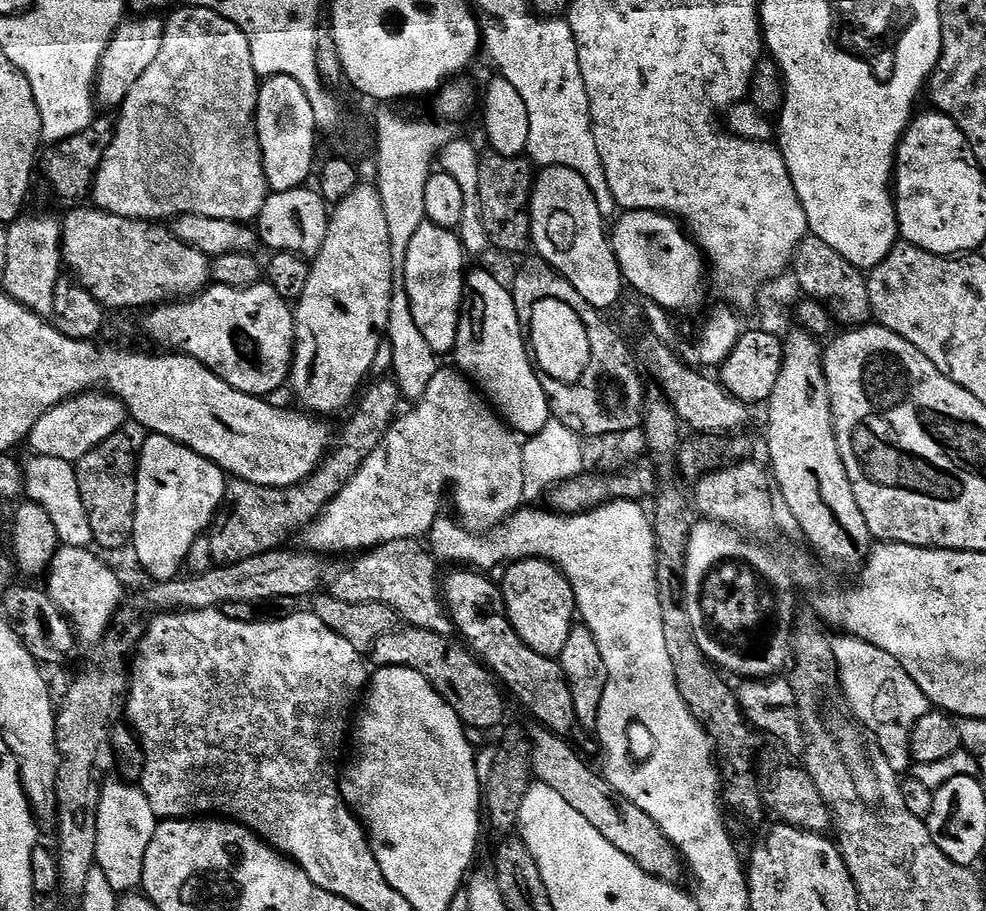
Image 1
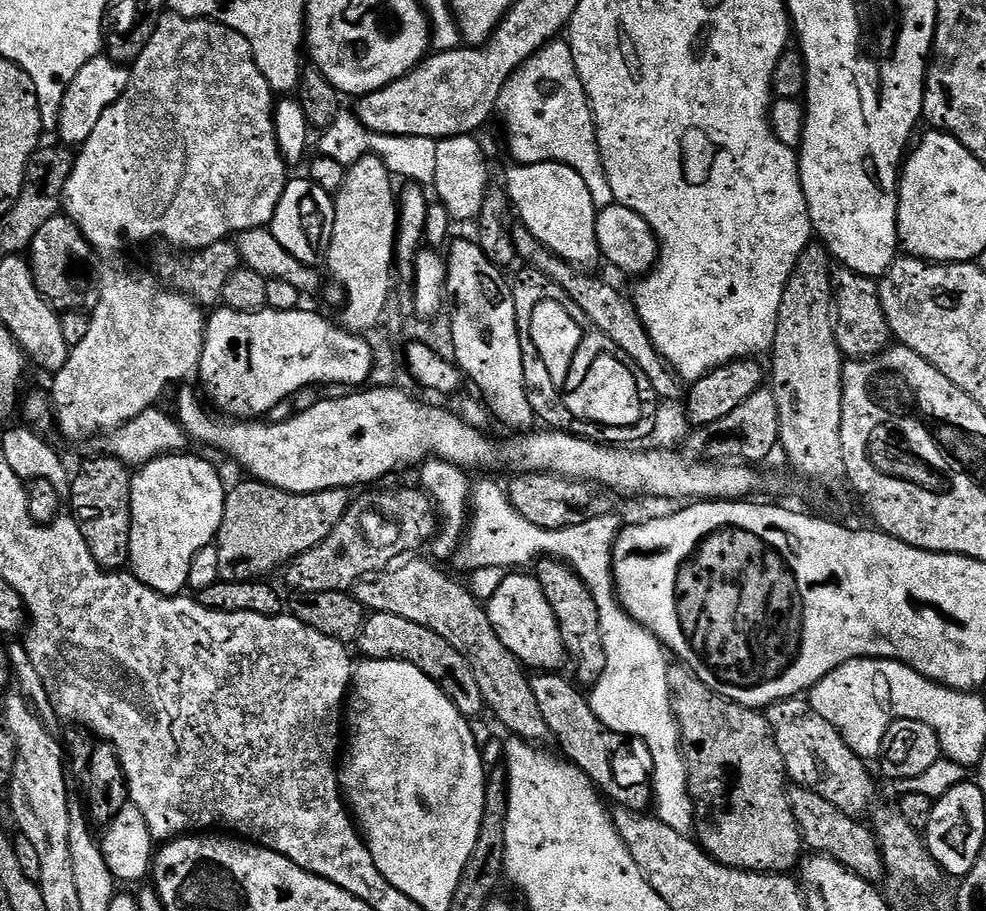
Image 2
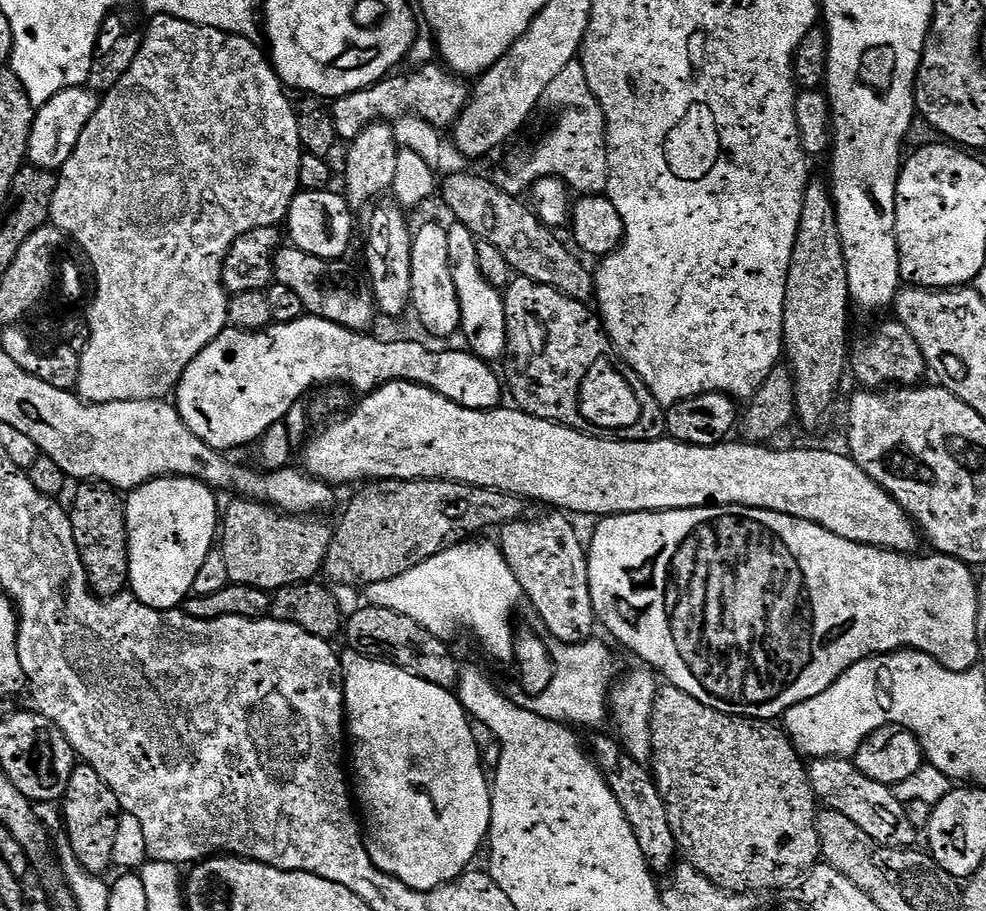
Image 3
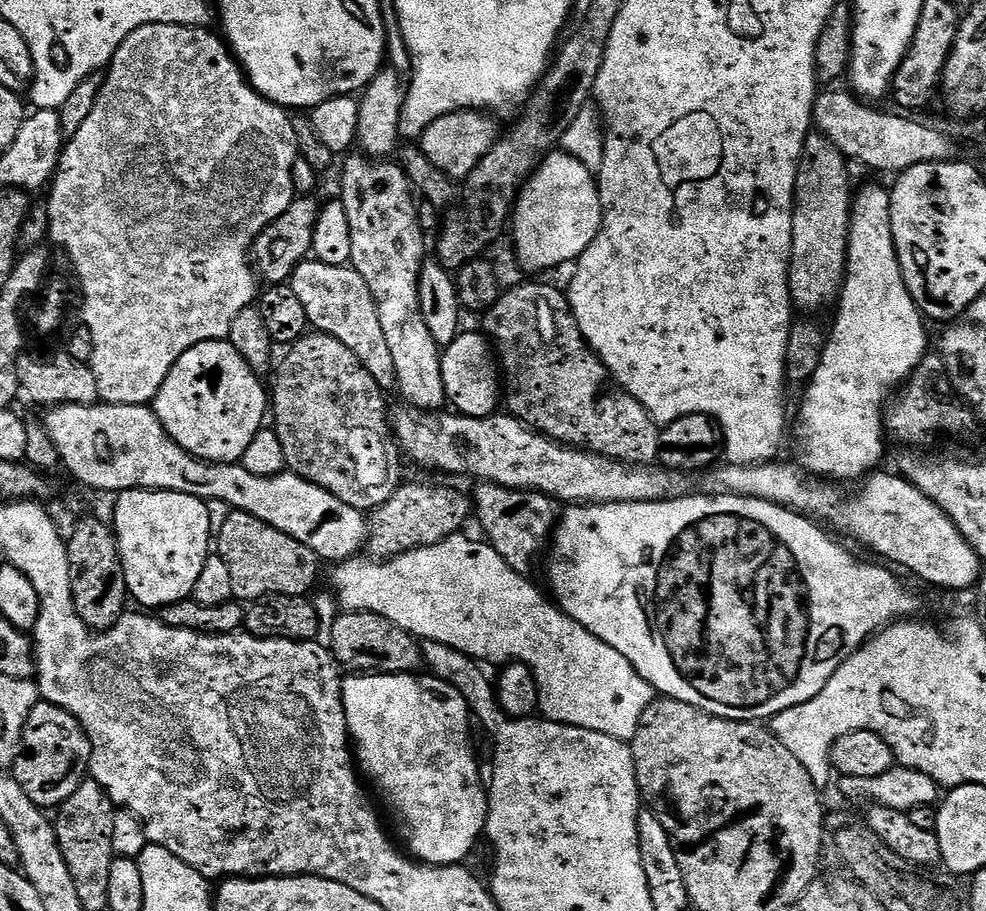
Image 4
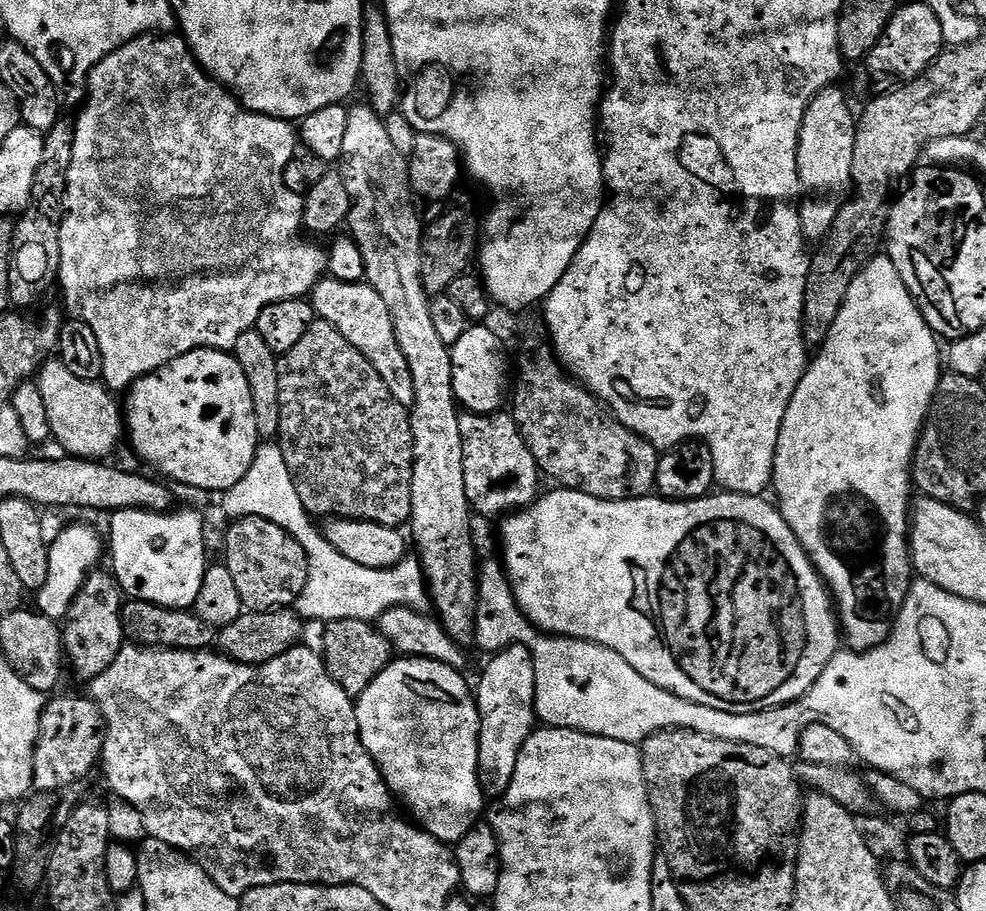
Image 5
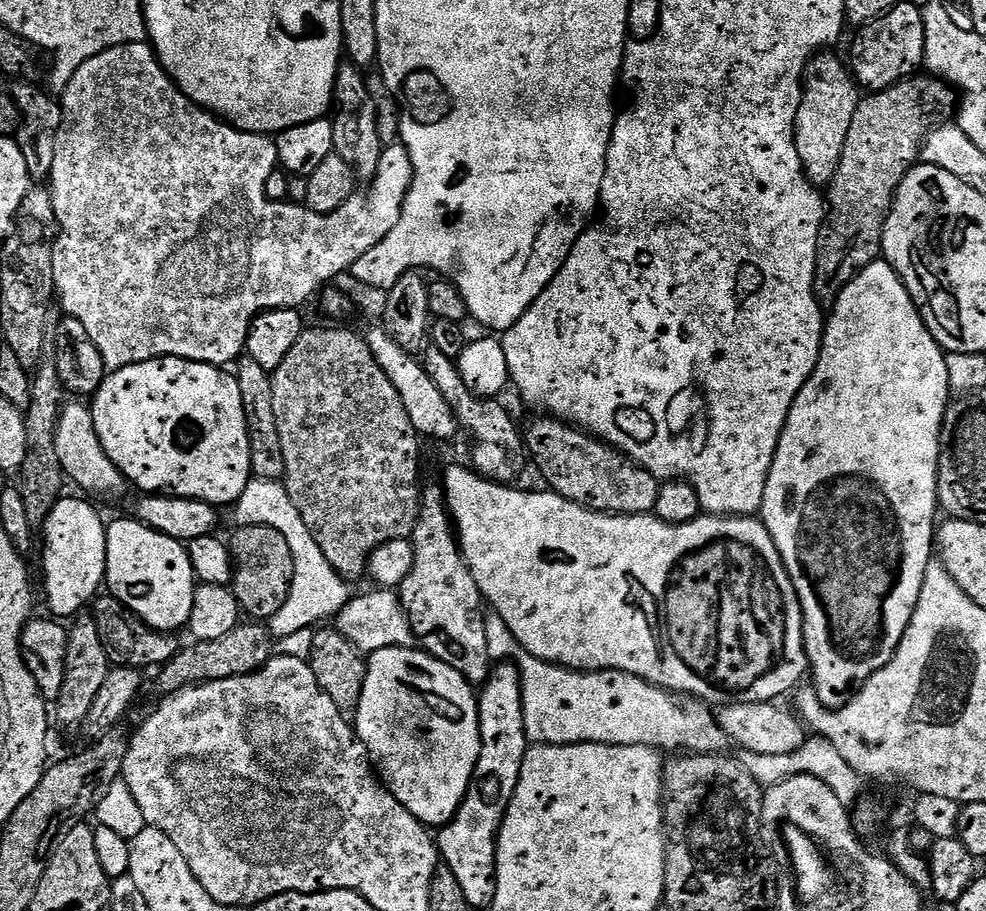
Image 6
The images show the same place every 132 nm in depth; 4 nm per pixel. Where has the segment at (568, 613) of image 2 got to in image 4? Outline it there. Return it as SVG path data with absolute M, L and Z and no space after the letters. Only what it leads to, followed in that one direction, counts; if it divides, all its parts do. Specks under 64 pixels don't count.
M480 482L475 485L474 512L480 515L483 535L509 566L518 573L531 573L532 563L540 551L549 547L558 523L557 501L545 492L530 492L526 488L503 488L500 484Z

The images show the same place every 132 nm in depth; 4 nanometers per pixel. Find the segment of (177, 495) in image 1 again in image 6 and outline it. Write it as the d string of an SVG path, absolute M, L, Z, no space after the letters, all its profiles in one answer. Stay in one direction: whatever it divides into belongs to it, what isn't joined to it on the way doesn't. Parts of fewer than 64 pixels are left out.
M139 518L114 522L112 520L107 525L107 531L108 557L105 564L107 591L121 600L136 616L141 616L150 627L169 634L180 630L176 628L183 629L190 618L190 610L194 610L194 594L198 583L189 549L175 537L160 532Z

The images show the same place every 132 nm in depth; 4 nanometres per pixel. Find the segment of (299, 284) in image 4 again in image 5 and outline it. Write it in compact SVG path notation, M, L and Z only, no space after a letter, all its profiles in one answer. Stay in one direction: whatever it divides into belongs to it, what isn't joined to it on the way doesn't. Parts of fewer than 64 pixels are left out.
M325 278L317 282L312 289L310 303L319 319L330 322L330 326L334 326L334 330L338 330L338 334L342 334L342 338L346 338L346 342L357 348L370 362L370 366L378 370L382 382L386 382L386 390L390 390L390 394L394 394L394 398L398 398L398 402L402 402L404 408L411 409L410 366L398 346L394 322L390 322L390 310L386 310L382 294L378 294L378 290L374 290L366 282L355 284Z

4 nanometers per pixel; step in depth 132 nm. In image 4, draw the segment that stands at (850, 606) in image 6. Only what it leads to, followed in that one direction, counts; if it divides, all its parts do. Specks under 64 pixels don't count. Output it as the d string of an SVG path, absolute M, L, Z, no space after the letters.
M872 184L869 188L862 189L861 192L859 189L852 205L852 230L848 233L848 266L844 274L844 286L841 288L838 297L840 313L836 316L836 325L833 326L832 332L830 328L830 331L827 333L824 353L820 355L820 361L818 362L818 370L814 370L812 381L803 389L804 401L800 404L800 421L796 424L796 457L794 457L794 460L807 475L813 478L827 478L832 482L856 479L856 481L859 481L861 478L867 477L879 465L876 463L884 456L886 405L889 403L893 393L908 380L909 376L912 375L929 351L928 336L924 333L924 324L926 325L925 317L912 300L912 295L902 278L902 270L896 257L896 247L894 246L892 227L890 226L891 201L892 194L887 187L879 188L878 185Z

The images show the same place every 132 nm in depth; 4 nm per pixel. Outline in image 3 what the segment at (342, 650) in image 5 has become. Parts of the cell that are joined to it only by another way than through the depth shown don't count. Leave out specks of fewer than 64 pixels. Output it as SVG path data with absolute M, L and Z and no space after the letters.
M363 606L353 616L346 620L347 647L353 652L361 652L375 660L384 660L388 664L397 664L400 668L407 668L418 678L431 684L452 690L457 687L460 679L461 665L456 664L449 645L438 639L430 630L418 626L414 618L406 614L398 614L394 610Z

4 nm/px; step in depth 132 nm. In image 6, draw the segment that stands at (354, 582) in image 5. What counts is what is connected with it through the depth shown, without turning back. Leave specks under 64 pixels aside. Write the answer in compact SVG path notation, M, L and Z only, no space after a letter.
M253 478L249 480L244 493L234 505L236 516L241 525L266 524L283 532L294 554L294 578L288 591L286 602L278 614L270 621L273 637L279 638L286 634L294 634L303 628L312 628L327 618L335 617L336 613L347 606L350 599L349 581L336 571L336 567L328 560L328 556L320 548L311 529L304 524L304 519L296 503L290 498L287 487L275 480Z

